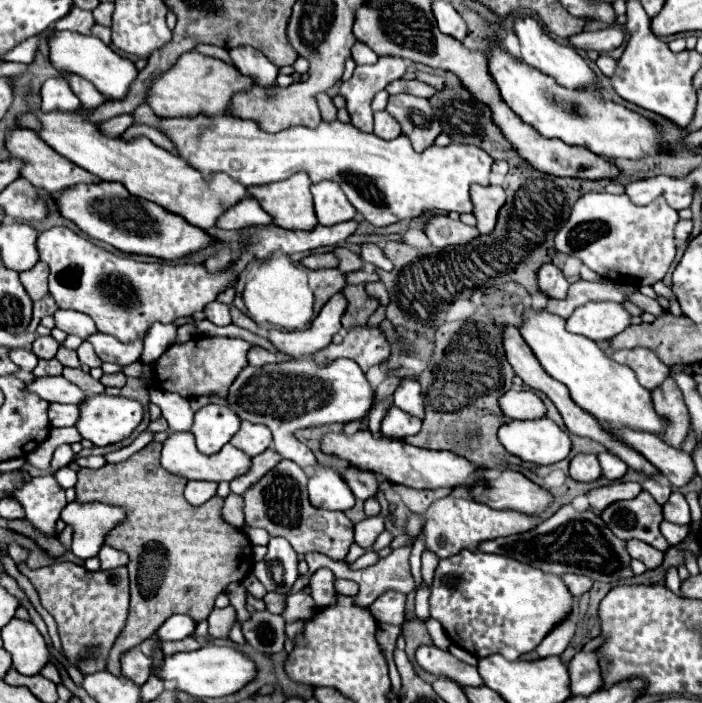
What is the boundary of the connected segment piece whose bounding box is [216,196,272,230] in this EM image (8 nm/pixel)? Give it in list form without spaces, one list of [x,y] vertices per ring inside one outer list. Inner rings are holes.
[[[246,196],[244,200],[234,204],[228,212],[224,212],[220,216],[220,222],[216,228],[242,230],[242,228],[248,228],[252,224],[268,226],[268,224],[272,224],[272,220],[268,220],[268,214],[260,208],[260,204],[254,196]]]

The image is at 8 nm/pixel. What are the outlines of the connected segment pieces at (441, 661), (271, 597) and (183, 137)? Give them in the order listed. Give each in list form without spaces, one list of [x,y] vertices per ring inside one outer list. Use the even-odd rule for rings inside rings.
[[[420,646],[416,650],[416,662],[430,674],[436,676],[446,676],[460,686],[484,686],[484,680],[480,678],[478,670],[474,666],[468,666],[460,662],[456,656],[450,652],[442,652],[436,646]]]
[[[270,592],[264,596],[264,604],[266,604],[266,610],[272,612],[272,614],[282,614],[282,610],[286,608],[286,598],[276,594],[276,592]]]
[[[212,116],[208,120],[196,120],[194,118],[162,118],[164,132],[178,148],[178,154],[198,168],[204,176],[210,176],[214,172],[226,172],[234,180],[238,180],[244,186],[254,186],[254,184],[270,184],[284,180],[292,176],[296,170],[306,170],[310,180],[322,182],[322,180],[334,180],[340,184],[344,190],[346,198],[352,202],[352,206],[362,214],[366,222],[370,222],[376,228],[386,228],[390,224],[396,224],[404,218],[414,220],[422,218],[426,214],[450,214],[450,212],[472,212],[472,202],[470,202],[470,184],[480,184],[488,186],[490,184],[490,166],[492,158],[476,148],[476,146],[464,146],[464,144],[450,144],[446,148],[432,146],[424,150],[422,154],[414,152],[410,140],[402,134],[394,140],[382,140],[376,134],[364,134],[356,132],[350,124],[342,124],[338,120],[334,122],[320,122],[314,130],[306,126],[294,126],[286,128],[284,132],[268,134],[260,132],[256,124],[246,122],[246,120],[232,120],[230,116]]]

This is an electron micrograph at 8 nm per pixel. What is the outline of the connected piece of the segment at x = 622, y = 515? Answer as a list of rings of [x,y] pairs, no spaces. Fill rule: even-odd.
[[[644,490],[636,500],[622,500],[620,504],[610,504],[602,512],[602,520],[620,540],[642,540],[662,552],[670,548],[660,532],[662,508]]]

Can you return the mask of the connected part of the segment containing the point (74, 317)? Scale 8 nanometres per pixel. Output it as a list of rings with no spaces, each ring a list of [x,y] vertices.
[[[58,310],[54,314],[54,318],[56,318],[56,326],[60,330],[64,330],[66,334],[74,334],[74,336],[78,336],[82,340],[96,334],[96,330],[98,330],[90,316],[80,314],[76,310]]]

